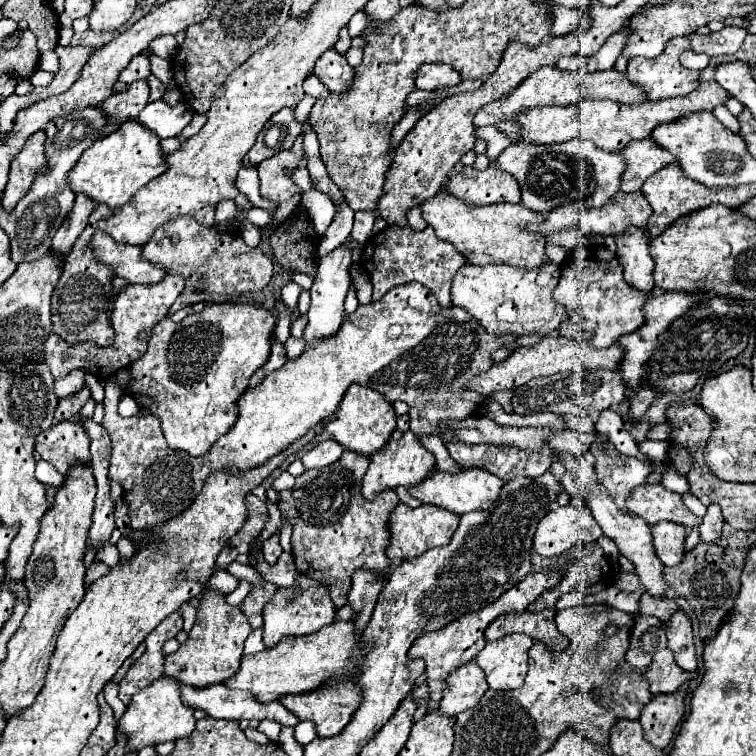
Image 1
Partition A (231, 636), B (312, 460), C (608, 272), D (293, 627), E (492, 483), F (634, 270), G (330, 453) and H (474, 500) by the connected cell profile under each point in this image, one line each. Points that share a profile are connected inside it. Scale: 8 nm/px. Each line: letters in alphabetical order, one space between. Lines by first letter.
A
B G
C
D
E H
F

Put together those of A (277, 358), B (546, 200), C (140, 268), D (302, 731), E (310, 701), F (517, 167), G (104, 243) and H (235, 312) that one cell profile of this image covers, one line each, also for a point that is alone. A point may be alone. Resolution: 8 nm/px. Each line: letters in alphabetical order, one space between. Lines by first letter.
A
B F
C G
D
E
H

